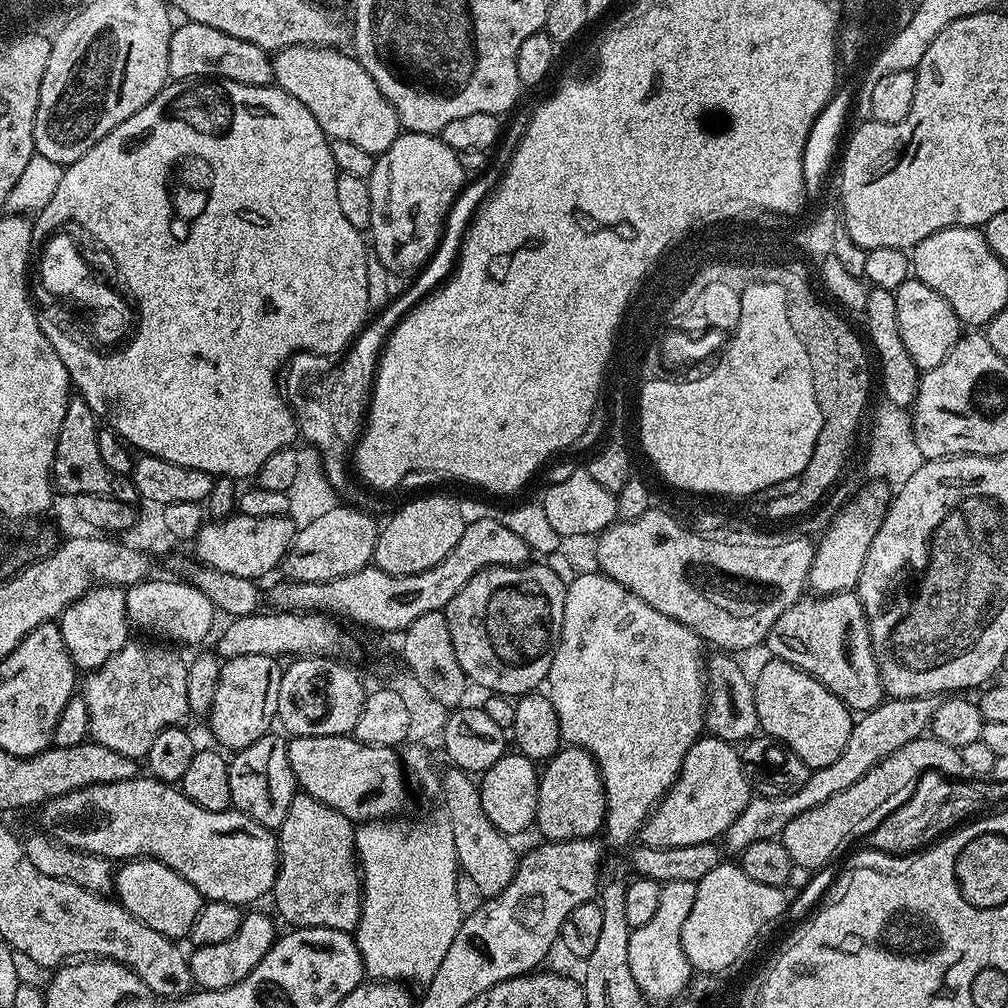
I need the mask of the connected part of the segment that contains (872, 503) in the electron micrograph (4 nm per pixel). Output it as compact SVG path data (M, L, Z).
M868 482L853 500L849 499L844 507L837 511L832 525L819 537L814 562L810 566L807 587L815 595L829 596L855 589L862 574L862 566L866 562L866 554L870 550L870 542L874 542L874 534L878 534L882 526L889 503L889 485L884 482Z

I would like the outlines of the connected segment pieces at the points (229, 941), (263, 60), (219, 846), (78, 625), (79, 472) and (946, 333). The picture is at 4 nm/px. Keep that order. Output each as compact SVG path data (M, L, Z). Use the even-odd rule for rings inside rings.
M249 911L245 915L238 934L234 934L234 938L226 938L226 942L191 949L188 965L193 985L197 989L205 992L217 992L223 988L234 986L238 982L242 982L246 978L246 974L250 974L250 970L254 970L254 966L258 966L258 962L262 962L262 958L266 958L266 954L272 949L272 943L278 938L278 931L276 932L271 918L266 913L251 912Z
M180 22L172 29L168 75L173 81L215 78L267 88L273 83L272 56L263 52L254 42L230 38L230 34L222 34L222 30L214 30L214 26Z
M137 774L132 780L79 788L76 792L47 800L42 805L42 812L43 831L67 848L92 852L113 862L127 862L140 857L160 860L170 866L170 870L182 874L190 886L200 891L205 901L217 900L241 906L252 904L271 893L276 872L280 869L280 845L273 829L254 822L245 812L202 810L202 806L190 802L179 787L163 784L148 774Z
M102 584L79 596L76 601L68 605L67 610L58 618L62 642L66 642L66 650L72 655L72 663L80 670L100 668L106 658L113 656L122 646L129 643L130 623L126 610L125 589L114 584Z
M79 398L69 399L66 406L66 418L60 427L56 439L56 453L52 463L52 483L57 493L65 492L69 498L82 494L98 494L99 496L113 496L132 504L137 499L136 488L131 479L118 479L117 473L111 472L102 462L102 454L98 454L98 417L85 400ZM116 480L120 480L116 484Z
M910 278L896 288L896 301L898 302L898 334L902 334L902 342L910 358L914 358L914 366L921 373L930 371L960 340L962 325L958 314L954 314L954 306L938 294L938 290L930 290L921 280Z

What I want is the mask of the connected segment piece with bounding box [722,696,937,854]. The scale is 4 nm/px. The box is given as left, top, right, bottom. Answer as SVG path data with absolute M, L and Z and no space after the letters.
M930 696L918 698L888 698L871 712L863 713L853 723L850 730L850 738L846 738L846 750L830 766L822 766L809 771L806 783L802 790L794 790L785 796L753 795L749 800L746 810L738 814L736 821L725 830L722 837L722 848L725 853L739 854L750 846L750 842L762 842L763 840L777 839L783 833L790 821L798 818L806 810L814 806L822 806L826 798L834 798L834 794L842 794L842 790L854 786L862 774L866 774L882 758L894 754L906 742L914 742L920 736L929 731L932 723L932 715L936 709L937 701Z

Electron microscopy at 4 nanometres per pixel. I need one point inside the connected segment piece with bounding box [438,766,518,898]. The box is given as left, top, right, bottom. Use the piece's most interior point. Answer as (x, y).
(485, 854)

